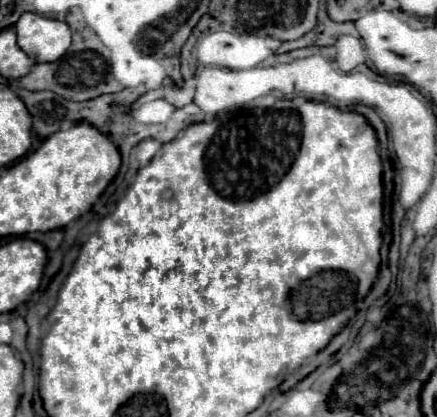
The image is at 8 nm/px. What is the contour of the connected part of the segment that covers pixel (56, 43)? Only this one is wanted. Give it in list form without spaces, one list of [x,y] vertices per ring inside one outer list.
[[[23,13],[15,23],[17,45],[35,61],[51,63],[63,57],[71,45],[69,25],[37,13]]]

